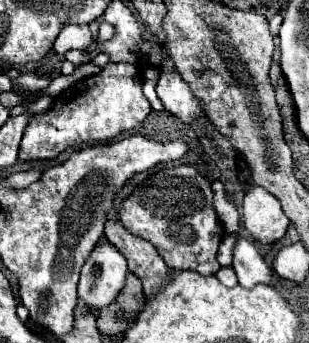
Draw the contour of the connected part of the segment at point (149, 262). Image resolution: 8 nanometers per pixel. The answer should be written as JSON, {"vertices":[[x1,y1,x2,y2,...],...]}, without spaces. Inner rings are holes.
{"vertices":[[106,221,104,235,112,245,116,245,122,251,122,255,128,261,128,269,136,277,140,277,140,281,144,283,144,293,152,297,154,291,158,291,164,285,168,275,166,271,170,271,170,267,164,263,158,251,150,245,150,241,128,233,120,221]]}

